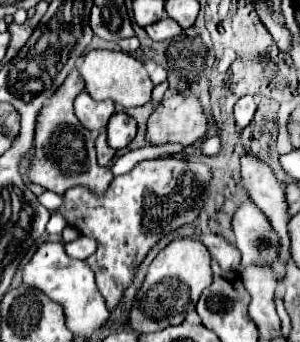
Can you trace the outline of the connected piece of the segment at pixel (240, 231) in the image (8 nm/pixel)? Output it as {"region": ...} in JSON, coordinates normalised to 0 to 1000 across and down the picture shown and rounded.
{"region":[[[827,579],[787,614],[773,673],[787,690],[780,713],[807,743],[807,784],[847,766],[887,766],[940,813],[947,772],[927,766],[927,690],[887,649],[887,632]]]}

